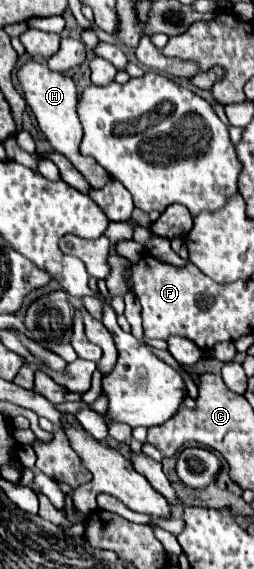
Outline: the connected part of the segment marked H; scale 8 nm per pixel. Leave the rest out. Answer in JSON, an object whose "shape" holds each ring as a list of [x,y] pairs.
{"shape":[[[28,61],[18,69],[18,83],[22,87],[22,95],[28,103],[28,107],[32,109],[40,131],[44,133],[44,137],[48,139],[48,143],[52,145],[52,149],[56,153],[62,153],[88,181],[88,185],[92,189],[102,189],[106,185],[106,181],[110,179],[108,173],[96,165],[96,161],[92,161],[92,157],[80,157],[80,141],[82,141],[82,125],[78,121],[78,113],[76,113],[76,105],[78,105],[78,93],[76,93],[76,85],[74,81],[58,71],[48,69],[46,63],[40,61]]]}

